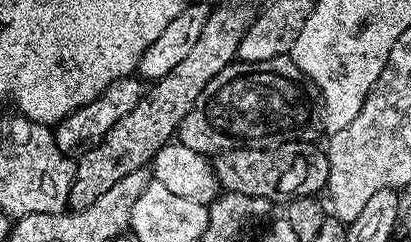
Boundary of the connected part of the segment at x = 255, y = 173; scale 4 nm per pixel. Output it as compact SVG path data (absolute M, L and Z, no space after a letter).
M291 140L276 148L231 148L215 153L212 169L224 192L250 194L276 202L279 196L315 197L328 187L328 154L306 140Z

